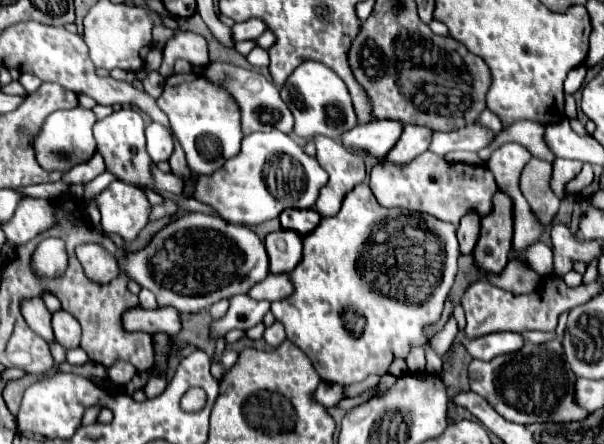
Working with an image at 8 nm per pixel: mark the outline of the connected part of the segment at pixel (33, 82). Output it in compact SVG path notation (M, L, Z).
M23 72L21 76L19 76L19 82L21 82L21 86L31 94L31 92L35 92L39 86L41 86L41 80L37 78L37 76L33 76L33 74L27 74L27 72Z

